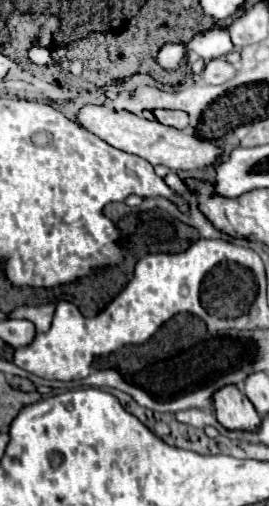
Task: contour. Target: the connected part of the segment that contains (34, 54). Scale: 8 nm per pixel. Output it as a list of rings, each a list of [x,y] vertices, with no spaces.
[[[36,37],[36,39],[32,41],[32,47],[28,49],[26,59],[28,59],[30,63],[34,63],[34,65],[54,65],[54,63],[56,63],[52,51],[50,51],[48,47],[40,45],[40,37]]]

